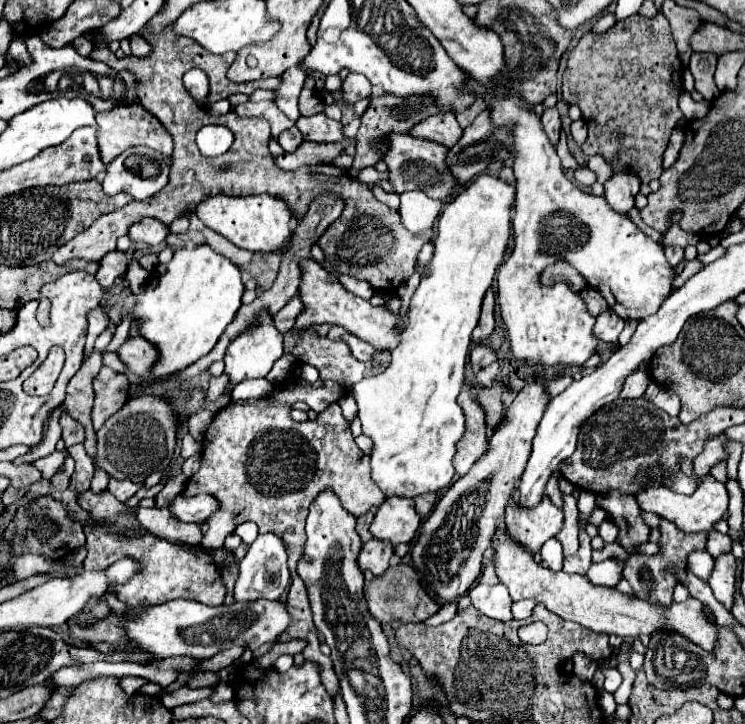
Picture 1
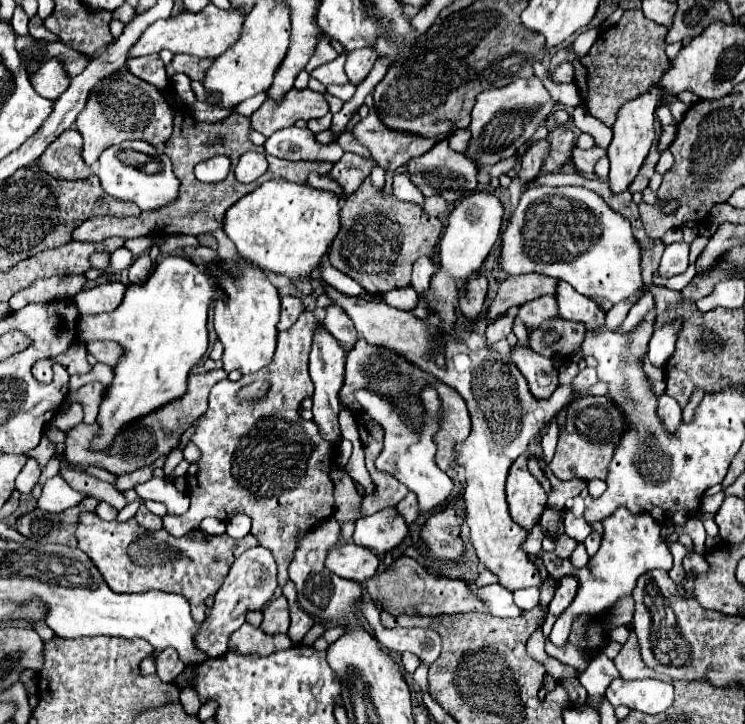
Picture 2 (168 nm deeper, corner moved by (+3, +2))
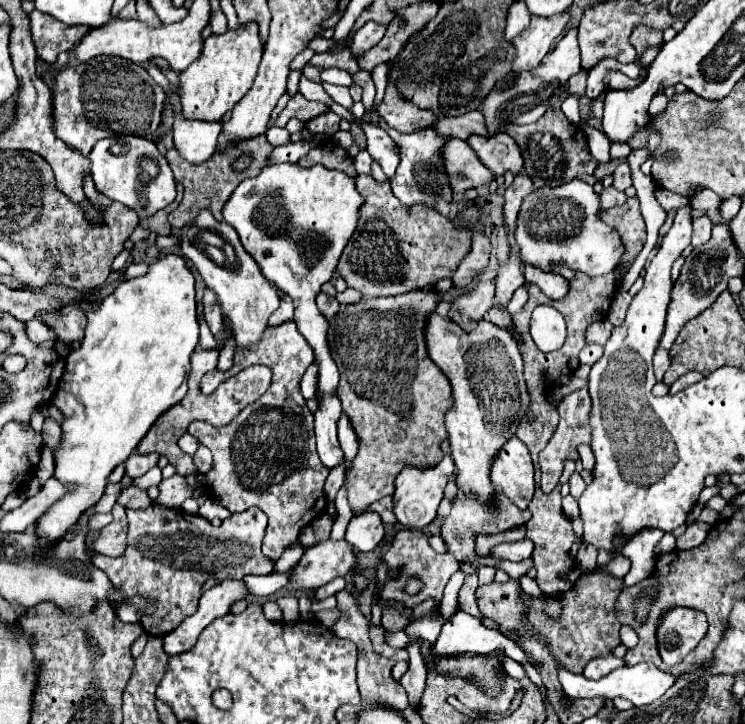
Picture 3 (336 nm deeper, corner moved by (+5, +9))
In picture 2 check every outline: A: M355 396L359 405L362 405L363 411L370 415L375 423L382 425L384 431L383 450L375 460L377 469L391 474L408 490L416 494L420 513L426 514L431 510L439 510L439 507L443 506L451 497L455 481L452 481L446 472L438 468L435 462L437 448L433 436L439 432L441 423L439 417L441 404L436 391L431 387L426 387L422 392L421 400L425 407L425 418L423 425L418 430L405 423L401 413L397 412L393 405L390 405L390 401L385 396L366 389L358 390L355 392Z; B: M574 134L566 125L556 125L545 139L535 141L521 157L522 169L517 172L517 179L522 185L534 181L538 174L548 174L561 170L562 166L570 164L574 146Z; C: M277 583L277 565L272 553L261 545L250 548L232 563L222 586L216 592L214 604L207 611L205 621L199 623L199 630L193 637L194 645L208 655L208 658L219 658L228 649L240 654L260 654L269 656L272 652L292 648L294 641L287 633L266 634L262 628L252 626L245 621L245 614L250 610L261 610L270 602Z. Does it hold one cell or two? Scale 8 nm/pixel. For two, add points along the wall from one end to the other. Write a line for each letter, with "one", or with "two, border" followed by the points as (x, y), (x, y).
A: one
B: two, border (546, 139), (547, 153), (539, 169), (540, 171)
C: two, border (244, 620), (229, 636), (227, 643), (229, 648)

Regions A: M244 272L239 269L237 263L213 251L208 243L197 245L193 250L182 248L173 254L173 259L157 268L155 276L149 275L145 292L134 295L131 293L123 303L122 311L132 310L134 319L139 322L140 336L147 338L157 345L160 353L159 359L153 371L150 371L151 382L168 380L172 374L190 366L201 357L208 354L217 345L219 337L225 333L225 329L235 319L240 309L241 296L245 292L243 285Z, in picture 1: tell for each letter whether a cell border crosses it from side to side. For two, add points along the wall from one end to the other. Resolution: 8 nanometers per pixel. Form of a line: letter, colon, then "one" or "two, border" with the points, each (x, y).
A: one

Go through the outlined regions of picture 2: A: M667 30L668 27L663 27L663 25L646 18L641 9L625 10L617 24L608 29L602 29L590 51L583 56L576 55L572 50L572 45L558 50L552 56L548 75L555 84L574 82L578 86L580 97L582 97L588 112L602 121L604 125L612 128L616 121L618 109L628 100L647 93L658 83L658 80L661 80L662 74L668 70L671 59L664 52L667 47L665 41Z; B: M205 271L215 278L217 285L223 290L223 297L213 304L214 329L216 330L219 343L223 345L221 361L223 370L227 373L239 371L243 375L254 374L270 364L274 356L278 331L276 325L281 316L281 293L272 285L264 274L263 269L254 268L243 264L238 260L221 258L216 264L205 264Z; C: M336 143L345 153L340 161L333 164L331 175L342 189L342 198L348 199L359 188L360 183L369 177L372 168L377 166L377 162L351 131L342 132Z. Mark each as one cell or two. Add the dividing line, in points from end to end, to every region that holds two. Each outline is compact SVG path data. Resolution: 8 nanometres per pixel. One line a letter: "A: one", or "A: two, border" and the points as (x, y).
A: two, border (550, 70), (566, 60), (573, 68), (573, 81)
B: one
C: two, border (345, 153), (353, 152), (361, 157), (372, 159)

